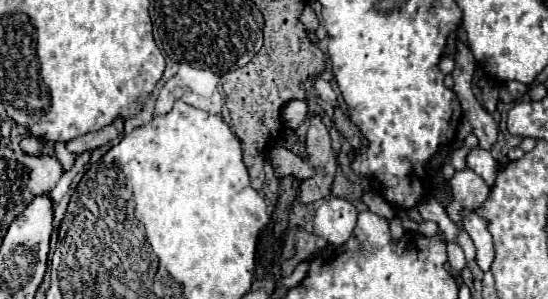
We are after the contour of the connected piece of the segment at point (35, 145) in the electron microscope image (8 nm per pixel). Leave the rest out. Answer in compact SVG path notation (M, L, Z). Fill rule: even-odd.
M26 137L22 139L22 149L30 155L40 155L42 153L42 139L34 139L34 137Z

